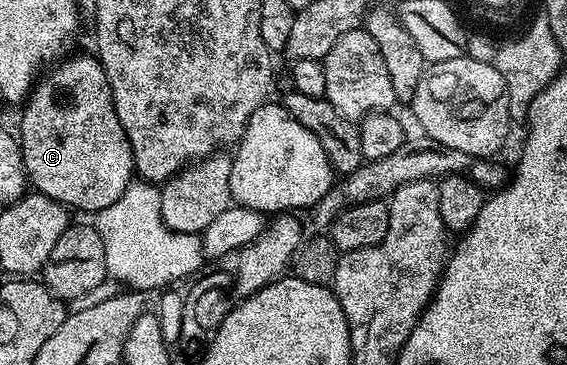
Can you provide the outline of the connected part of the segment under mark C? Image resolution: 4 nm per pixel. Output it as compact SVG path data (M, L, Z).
M94 54L73 56L55 63L45 73L47 76L43 75L30 89L24 101L21 109L22 136L20 132L22 161L26 167L26 179L33 191L60 202L68 209L79 208L82 212L97 214L112 206L112 202L116 202L116 198L120 198L120 194L124 194L124 190L130 187L136 176L134 155L128 134L124 134L124 126L120 126L120 118L116 118L112 90L102 63Z

